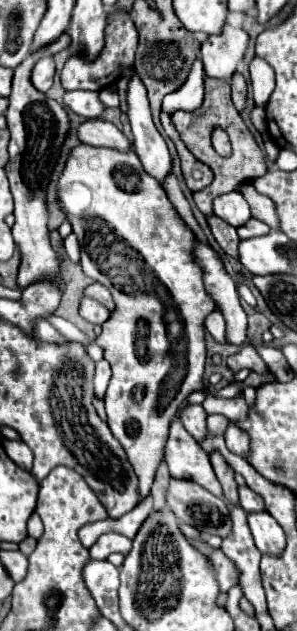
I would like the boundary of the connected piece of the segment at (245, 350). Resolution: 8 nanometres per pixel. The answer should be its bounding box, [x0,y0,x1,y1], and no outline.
[226,346,268,374]

